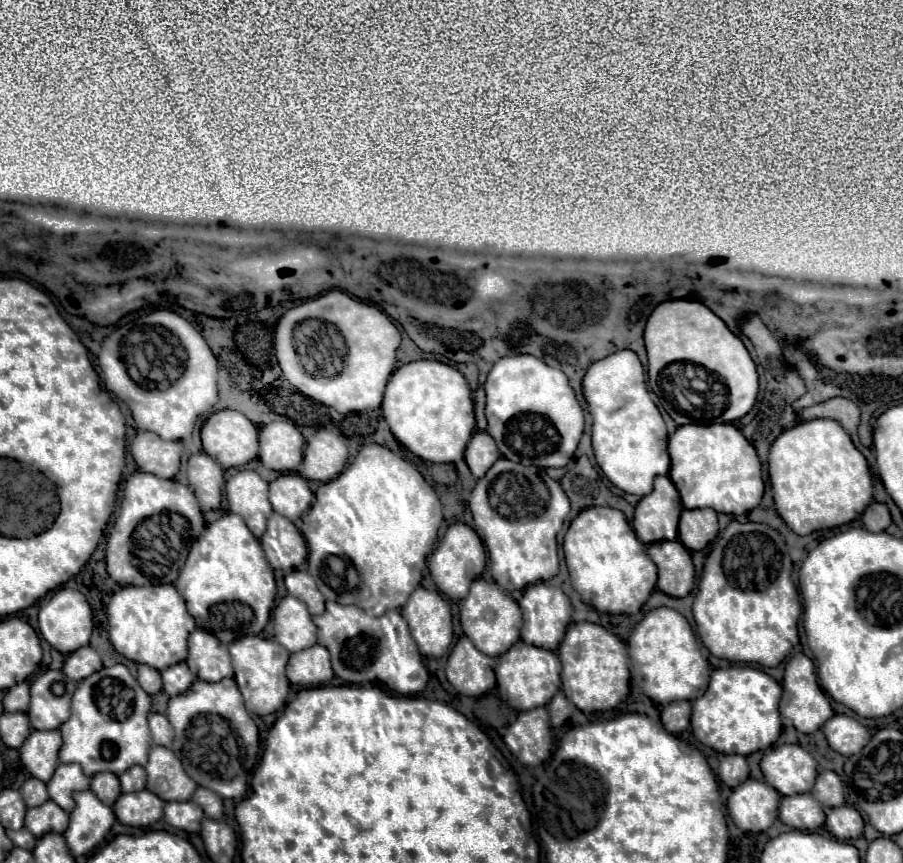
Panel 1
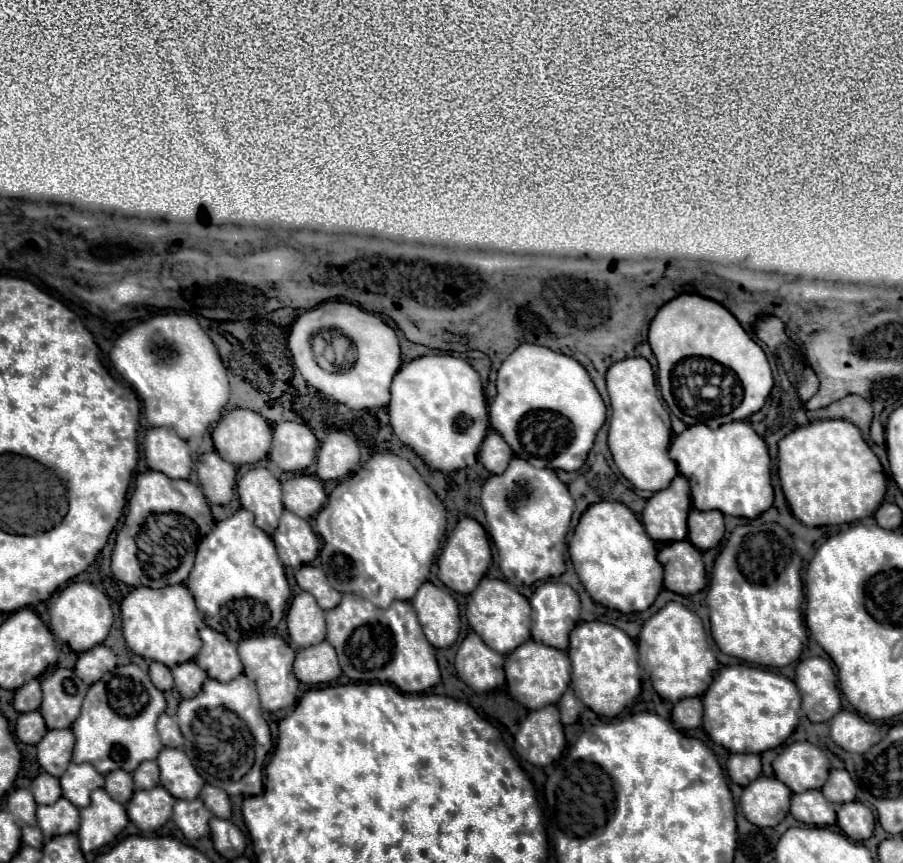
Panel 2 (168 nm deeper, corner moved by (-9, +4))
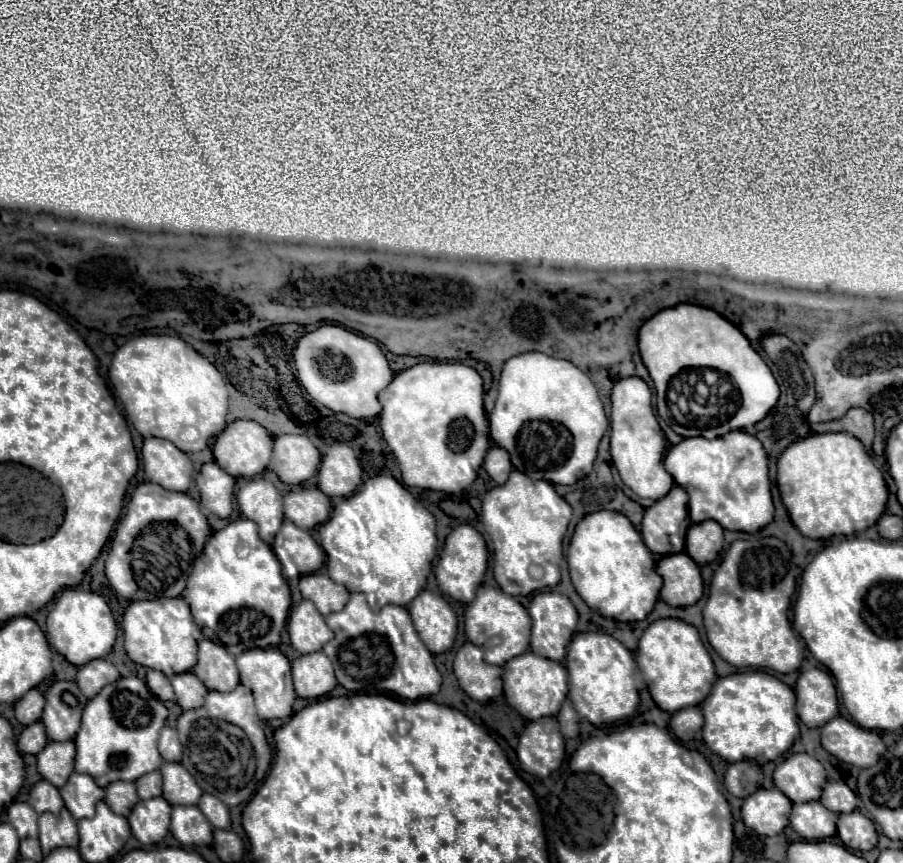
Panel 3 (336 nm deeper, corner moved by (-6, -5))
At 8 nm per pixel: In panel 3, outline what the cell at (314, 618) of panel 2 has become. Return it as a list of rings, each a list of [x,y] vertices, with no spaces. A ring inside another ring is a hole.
[[[303,600],[297,608],[293,608],[287,632],[293,648],[301,654],[321,650],[323,644],[333,638],[333,630],[325,624],[325,618],[317,612],[313,602],[309,600]]]

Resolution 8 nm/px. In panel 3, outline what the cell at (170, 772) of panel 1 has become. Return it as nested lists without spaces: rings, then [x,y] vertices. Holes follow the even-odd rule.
[[[165,762],[161,766],[163,776],[163,798],[169,804],[197,804],[203,790],[197,786],[195,778],[181,766]]]

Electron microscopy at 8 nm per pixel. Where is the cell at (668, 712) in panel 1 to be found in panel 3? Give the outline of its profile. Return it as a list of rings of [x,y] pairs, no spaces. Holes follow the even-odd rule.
[[[691,706],[685,710],[679,710],[671,718],[671,730],[681,742],[689,742],[695,738],[695,734],[703,728],[703,714],[699,706]]]

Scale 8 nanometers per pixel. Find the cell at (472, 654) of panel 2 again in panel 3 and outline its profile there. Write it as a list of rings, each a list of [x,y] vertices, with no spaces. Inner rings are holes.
[[[465,642],[455,654],[453,672],[463,692],[477,702],[485,702],[501,696],[501,668],[483,662],[483,650],[471,642]]]

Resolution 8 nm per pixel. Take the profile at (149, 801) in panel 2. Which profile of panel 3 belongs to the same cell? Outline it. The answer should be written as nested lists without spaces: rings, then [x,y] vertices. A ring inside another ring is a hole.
[[[165,798],[139,800],[129,816],[133,836],[143,844],[157,844],[165,838],[171,820],[171,804]]]

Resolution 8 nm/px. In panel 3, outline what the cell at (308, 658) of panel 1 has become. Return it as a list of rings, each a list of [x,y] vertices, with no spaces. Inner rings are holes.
[[[323,652],[299,656],[291,662],[291,668],[295,692],[299,698],[319,698],[337,686],[333,664]]]

